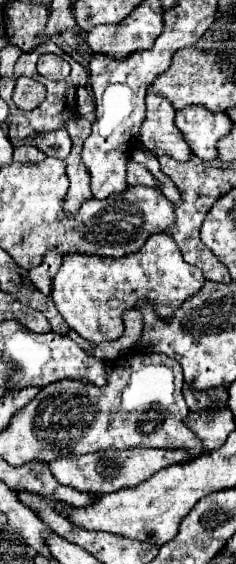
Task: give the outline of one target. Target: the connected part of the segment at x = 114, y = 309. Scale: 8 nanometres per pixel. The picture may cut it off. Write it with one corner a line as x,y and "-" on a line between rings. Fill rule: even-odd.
156,232
146,240
144,248
124,258
66,254
54,276
50,296
70,328
82,338
98,344
104,340
116,340
124,332
122,312
132,308
136,300
152,300
158,306
158,316
170,318
176,306
180,306
186,296
198,292
202,284
202,272
184,262
174,238
166,232

